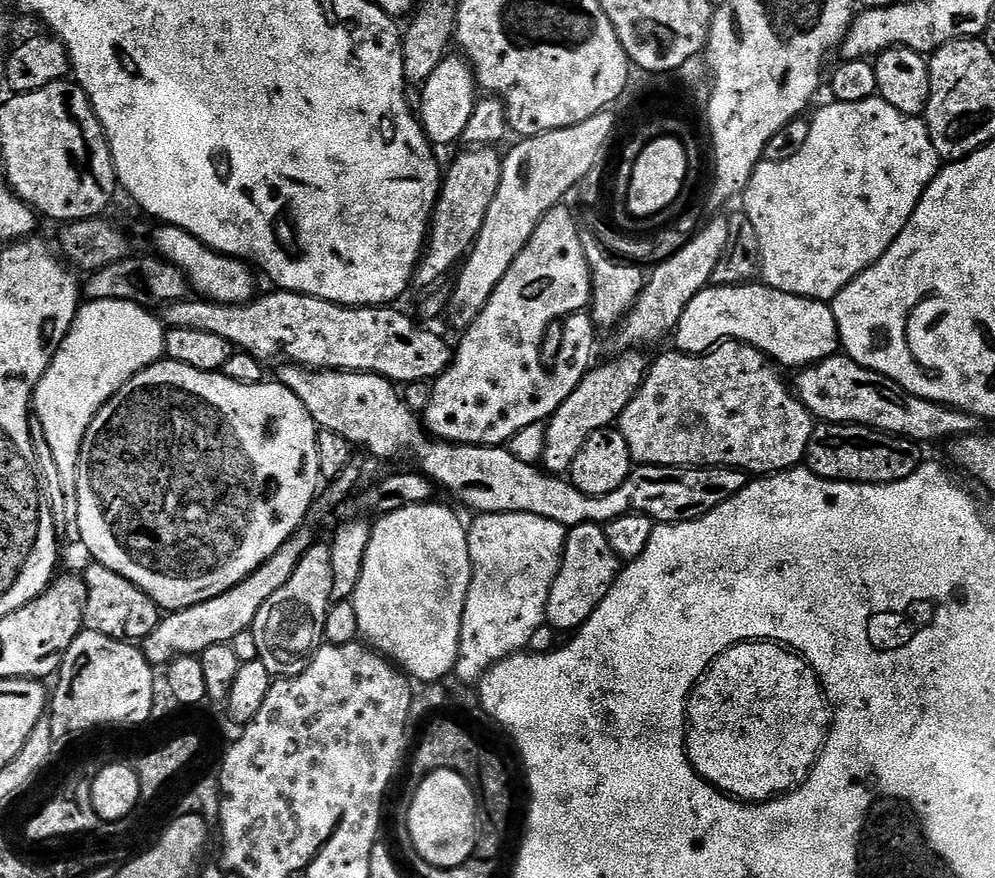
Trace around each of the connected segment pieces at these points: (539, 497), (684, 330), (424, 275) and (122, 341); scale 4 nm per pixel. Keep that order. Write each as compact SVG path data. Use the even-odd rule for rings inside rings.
M291 362L285 363L281 368L284 369L278 376L279 383L287 386L294 394L294 398L298 398L302 406L306 406L317 429L334 430L334 434L342 434L342 438L346 438L357 449L368 448L369 454L377 456L380 460L392 460L412 448L413 454L416 455L415 467L427 476L433 485L440 487L441 484L446 491L452 492L454 499L461 500L468 508L473 508L472 512L476 514L496 512L536 514L541 518L550 518L566 529L579 524L603 526L614 518L622 518L631 512L646 514L657 524L681 524L687 520L697 520L699 516L704 516L710 510L722 506L722 502L734 498L734 494L738 494L750 482L749 473L743 468L659 468L656 464L645 464L633 467L626 482L622 482L622 486L618 486L618 490L610 494L605 496L582 494L582 490L573 486L571 479L560 474L549 474L536 464L522 462L522 458L518 458L515 451L507 447L483 448L481 444L450 444L447 440L429 438L417 413L408 409L397 385L387 380L385 376L375 376L372 372L313 370Z
M763 282L703 288L682 310L674 339L675 347L689 356L710 352L726 340L739 340L754 346L769 361L785 364L791 370L835 356L841 347L836 319L825 301L786 294Z
M469 147L453 162L442 176L440 197L436 199L436 208L432 212L432 223L428 229L428 239L423 256L416 265L415 283L428 288L436 284L448 271L455 269L467 257L472 243L482 230L482 222L486 222L486 210L490 210L490 202L494 202L494 194L498 194L498 182L502 182L502 156L495 147Z
M121 300L81 303L62 346L54 354L44 377L36 383L34 417L42 424L46 442L50 444L61 479L68 522L78 518L78 462L90 422L94 422L98 410L102 410L130 378L164 356L165 331L163 323L142 304Z

